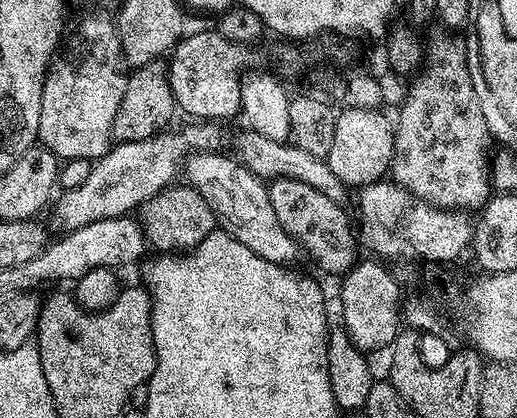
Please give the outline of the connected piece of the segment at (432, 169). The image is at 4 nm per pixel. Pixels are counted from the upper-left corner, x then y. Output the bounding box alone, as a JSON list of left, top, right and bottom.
[391,31,491,210]

